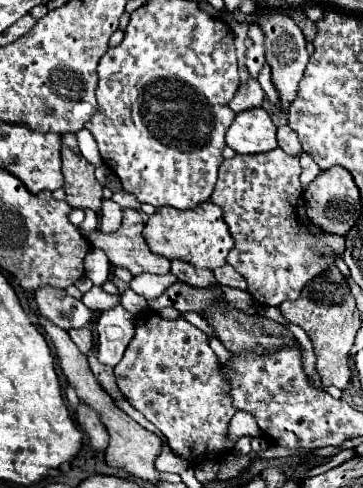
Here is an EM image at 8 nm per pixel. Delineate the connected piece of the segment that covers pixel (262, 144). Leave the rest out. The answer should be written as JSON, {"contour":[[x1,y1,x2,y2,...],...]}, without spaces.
{"contour":[[250,108,236,114,230,130,226,132,226,144,238,154,258,154,278,148,276,126,264,108]]}

